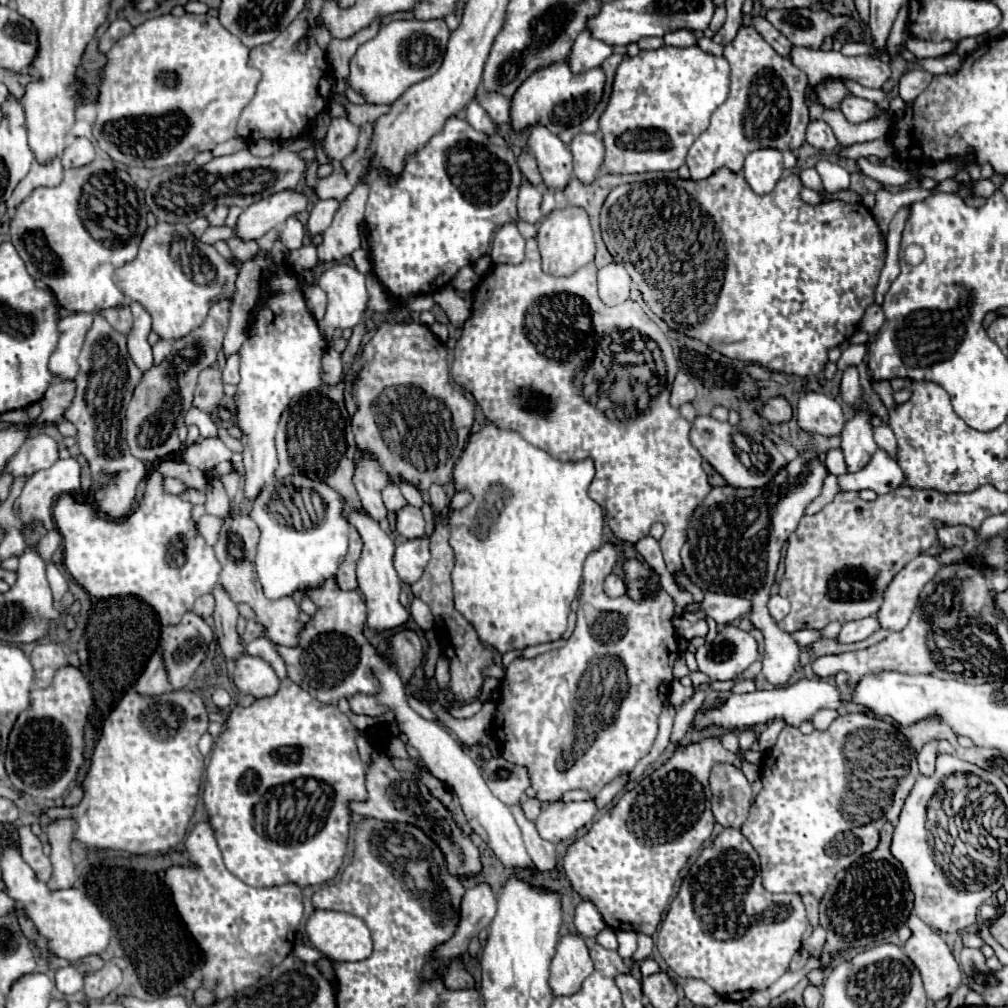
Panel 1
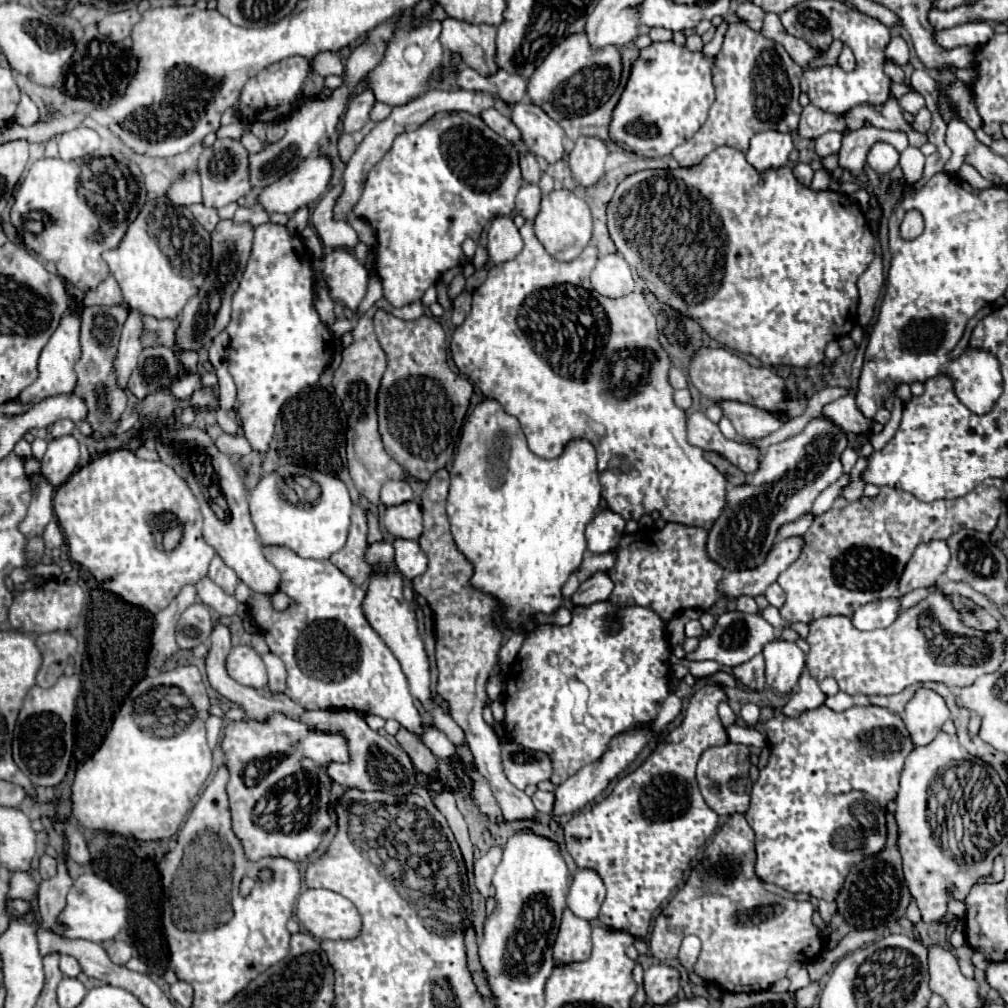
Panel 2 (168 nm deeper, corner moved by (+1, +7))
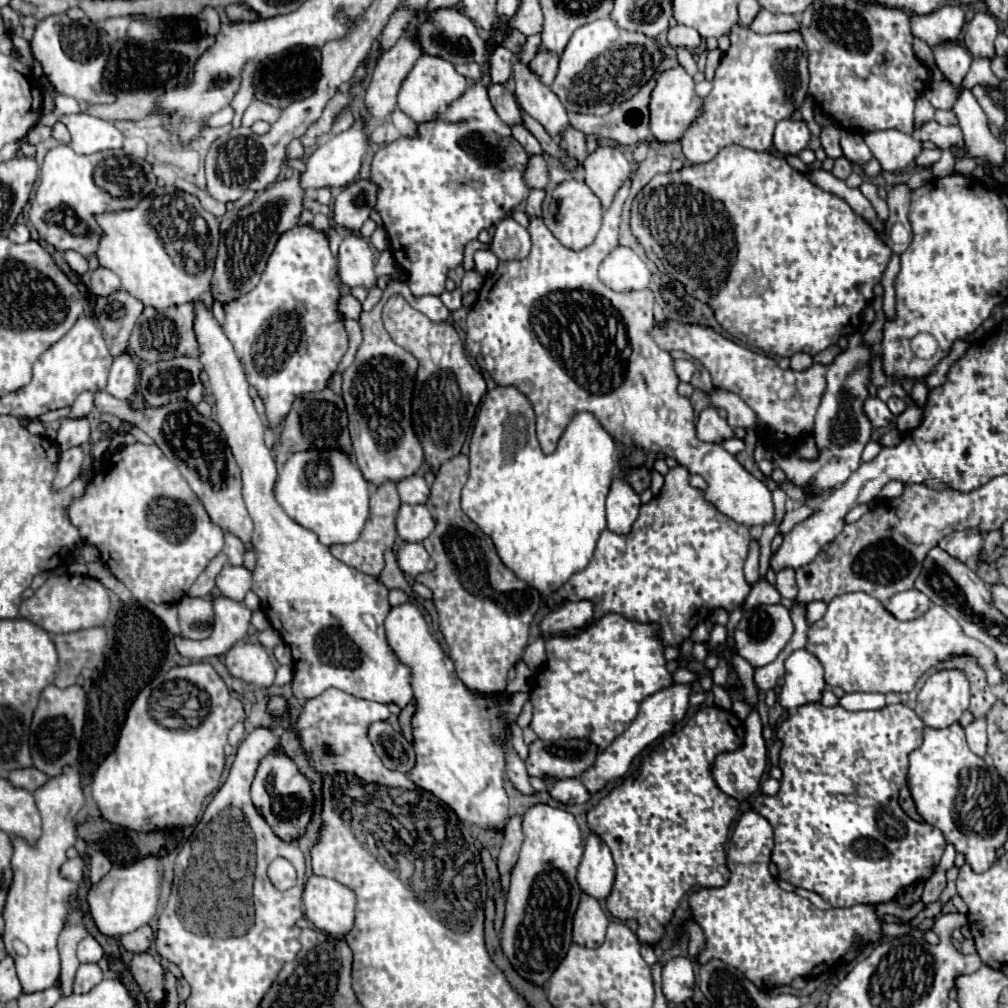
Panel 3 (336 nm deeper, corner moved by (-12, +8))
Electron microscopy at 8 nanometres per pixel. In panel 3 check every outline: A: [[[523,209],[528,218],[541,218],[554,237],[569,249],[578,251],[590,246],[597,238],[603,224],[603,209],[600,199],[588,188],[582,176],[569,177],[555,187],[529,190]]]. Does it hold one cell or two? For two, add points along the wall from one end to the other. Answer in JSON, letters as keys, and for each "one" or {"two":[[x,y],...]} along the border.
{"A":{"two":[[546,190],[540,205],[541,218]]}}

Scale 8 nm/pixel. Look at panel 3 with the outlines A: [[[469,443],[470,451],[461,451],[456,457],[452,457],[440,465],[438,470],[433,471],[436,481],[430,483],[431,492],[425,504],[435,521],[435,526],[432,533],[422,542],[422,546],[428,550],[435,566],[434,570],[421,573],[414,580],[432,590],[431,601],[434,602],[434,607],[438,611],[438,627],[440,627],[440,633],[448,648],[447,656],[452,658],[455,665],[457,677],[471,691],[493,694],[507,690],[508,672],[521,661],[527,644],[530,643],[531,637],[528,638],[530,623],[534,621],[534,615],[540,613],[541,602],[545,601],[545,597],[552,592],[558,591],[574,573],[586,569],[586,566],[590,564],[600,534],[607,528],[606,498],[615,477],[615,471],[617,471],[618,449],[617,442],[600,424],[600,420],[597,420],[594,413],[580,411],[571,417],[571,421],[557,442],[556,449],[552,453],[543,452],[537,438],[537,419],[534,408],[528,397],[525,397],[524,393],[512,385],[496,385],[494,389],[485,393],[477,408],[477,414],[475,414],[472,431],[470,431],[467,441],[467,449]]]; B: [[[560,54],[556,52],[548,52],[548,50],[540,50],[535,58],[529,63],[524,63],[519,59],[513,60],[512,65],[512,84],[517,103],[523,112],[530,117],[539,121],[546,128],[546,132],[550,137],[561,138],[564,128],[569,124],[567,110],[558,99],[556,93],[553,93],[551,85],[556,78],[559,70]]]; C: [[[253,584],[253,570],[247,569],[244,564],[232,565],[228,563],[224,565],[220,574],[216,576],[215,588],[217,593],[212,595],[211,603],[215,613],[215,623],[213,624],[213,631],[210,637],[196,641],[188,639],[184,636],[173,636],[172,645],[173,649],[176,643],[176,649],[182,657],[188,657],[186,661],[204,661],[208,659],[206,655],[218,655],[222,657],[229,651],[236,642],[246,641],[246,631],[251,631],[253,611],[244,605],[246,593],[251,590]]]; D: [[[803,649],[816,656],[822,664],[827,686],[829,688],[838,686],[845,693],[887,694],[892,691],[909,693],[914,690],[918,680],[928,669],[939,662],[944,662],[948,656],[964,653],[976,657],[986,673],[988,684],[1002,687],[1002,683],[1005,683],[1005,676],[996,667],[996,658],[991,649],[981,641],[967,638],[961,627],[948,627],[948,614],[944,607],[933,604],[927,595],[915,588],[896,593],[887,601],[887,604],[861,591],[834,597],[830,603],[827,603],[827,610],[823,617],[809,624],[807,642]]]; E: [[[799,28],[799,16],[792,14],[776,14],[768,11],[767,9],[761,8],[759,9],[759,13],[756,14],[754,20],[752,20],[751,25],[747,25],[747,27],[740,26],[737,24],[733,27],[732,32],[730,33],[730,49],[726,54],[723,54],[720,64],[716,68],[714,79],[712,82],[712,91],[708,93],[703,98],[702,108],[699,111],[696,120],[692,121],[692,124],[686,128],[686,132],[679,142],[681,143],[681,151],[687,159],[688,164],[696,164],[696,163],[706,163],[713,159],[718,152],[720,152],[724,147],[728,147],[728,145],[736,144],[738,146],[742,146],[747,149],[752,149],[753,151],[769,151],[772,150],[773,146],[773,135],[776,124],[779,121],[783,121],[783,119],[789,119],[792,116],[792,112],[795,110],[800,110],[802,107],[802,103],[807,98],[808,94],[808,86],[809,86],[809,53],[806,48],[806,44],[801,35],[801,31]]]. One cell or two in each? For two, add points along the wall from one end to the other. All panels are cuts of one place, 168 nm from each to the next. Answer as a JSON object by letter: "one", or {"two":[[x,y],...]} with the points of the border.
{"A":{"two":[[466,452],[468,475],[460,491],[461,509],[491,539],[499,558],[544,598]]},"B":{"two":[[529,63],[529,67],[539,78],[550,86]]},"C":{"two":[[217,593],[230,597],[242,602]]},"D":{"two":[[885,604],[885,608],[900,620],[913,619],[928,610],[933,604]]},"E":{"two":[[746,28],[753,33],[797,29]]}}

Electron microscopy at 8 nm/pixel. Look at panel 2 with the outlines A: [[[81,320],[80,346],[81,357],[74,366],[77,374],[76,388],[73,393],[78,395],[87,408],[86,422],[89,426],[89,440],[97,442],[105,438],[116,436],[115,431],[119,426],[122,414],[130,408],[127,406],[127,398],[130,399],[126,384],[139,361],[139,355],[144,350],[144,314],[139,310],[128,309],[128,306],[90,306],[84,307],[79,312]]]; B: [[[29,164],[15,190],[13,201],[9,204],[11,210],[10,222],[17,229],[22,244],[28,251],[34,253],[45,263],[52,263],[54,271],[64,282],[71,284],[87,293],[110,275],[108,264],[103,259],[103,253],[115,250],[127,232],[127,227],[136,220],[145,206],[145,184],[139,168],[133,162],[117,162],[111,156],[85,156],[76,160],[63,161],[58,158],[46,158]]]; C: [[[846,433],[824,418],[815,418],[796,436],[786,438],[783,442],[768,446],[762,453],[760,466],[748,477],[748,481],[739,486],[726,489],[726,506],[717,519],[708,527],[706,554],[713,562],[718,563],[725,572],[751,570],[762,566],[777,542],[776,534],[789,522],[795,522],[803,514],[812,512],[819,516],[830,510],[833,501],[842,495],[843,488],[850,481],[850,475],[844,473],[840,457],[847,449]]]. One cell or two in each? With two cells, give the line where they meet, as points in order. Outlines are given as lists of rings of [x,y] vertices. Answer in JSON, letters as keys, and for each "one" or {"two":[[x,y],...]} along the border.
{"A":{"two":[[129,309],[121,328],[114,360],[115,379],[125,387]]},"B":"one","C":{"two":[[844,473],[815,498],[810,511]]}}

